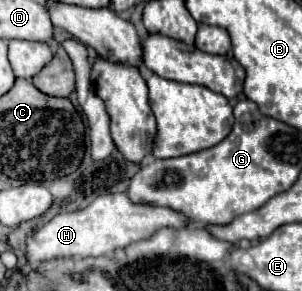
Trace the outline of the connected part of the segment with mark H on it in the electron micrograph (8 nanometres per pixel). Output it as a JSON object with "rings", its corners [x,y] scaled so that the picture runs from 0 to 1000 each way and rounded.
{"rings":[[[344,667],[325,674],[305,701],[252,729],[185,735],[139,784],[113,790],[86,818],[86,900],[126,907],[172,887],[285,887],[285,880],[338,880],[364,873],[384,852],[411,852],[437,832],[477,825],[503,811],[530,784],[603,784],[616,749],[570,722],[490,701],[444,701],[417,667]]]}

